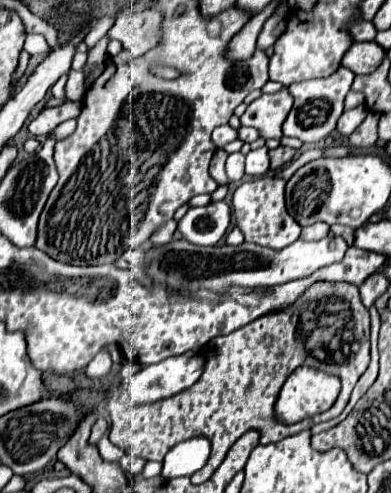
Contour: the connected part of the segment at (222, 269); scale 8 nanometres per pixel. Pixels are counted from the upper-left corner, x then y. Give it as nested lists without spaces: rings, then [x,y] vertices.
[[[325,236],[317,242],[297,240],[281,250],[263,248],[257,244],[243,242],[241,246],[195,246],[187,240],[171,240],[165,246],[153,246],[147,252],[149,256],[149,276],[155,282],[163,282],[175,290],[227,290],[231,284],[243,288],[271,288],[277,284],[285,284],[291,280],[299,280],[311,276],[315,270],[329,266],[333,262],[341,262],[345,256],[347,244],[341,236]]]

